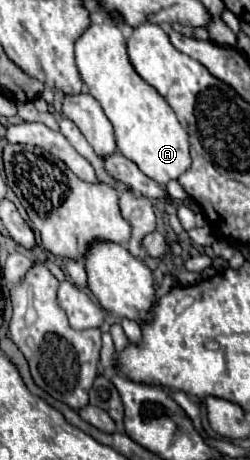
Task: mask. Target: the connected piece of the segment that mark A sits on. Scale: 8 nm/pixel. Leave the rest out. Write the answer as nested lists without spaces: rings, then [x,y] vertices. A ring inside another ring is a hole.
[[[115,22],[91,24],[75,42],[75,62],[87,92],[101,104],[113,124],[117,150],[159,184],[179,178],[189,166],[189,136],[167,100],[147,84],[127,56],[127,40]]]

